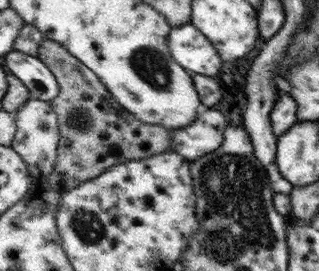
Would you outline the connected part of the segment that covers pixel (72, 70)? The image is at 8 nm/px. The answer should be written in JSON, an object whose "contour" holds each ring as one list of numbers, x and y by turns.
{"contour":[[44,40,36,56,46,64,59,83,59,94,49,102,54,113,57,113,59,127,59,144,51,185,53,191,63,193,102,176,114,165,168,151,168,145,172,145,170,130,142,123,130,115,99,77,65,46,56,41]]}

